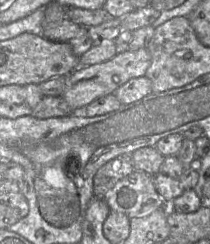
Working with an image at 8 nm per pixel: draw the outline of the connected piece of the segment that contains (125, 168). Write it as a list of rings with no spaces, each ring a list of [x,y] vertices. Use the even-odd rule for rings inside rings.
[[[120,155],[98,169],[93,178],[94,197],[103,198],[117,182],[135,170],[131,155]]]

